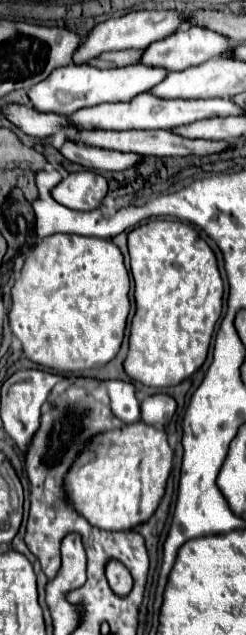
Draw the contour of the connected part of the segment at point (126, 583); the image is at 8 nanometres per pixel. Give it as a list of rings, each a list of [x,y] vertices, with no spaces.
[[[107,561],[105,565],[105,575],[111,585],[111,589],[117,595],[127,595],[131,589],[131,573],[119,563],[119,561]]]

